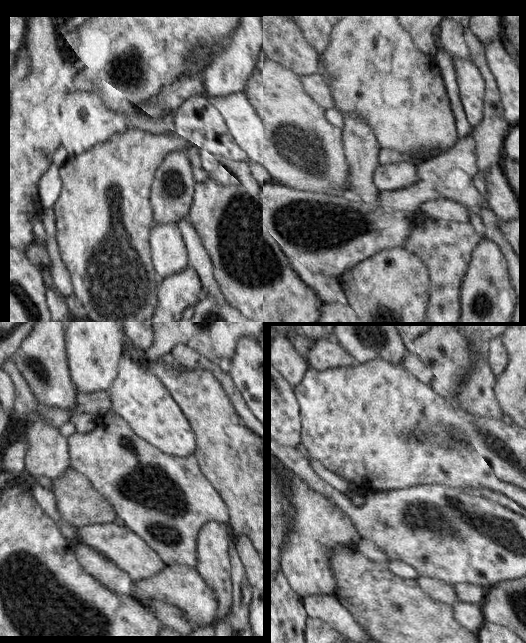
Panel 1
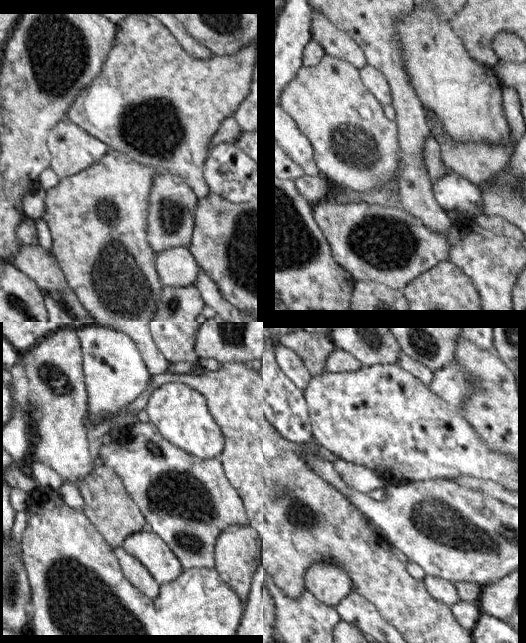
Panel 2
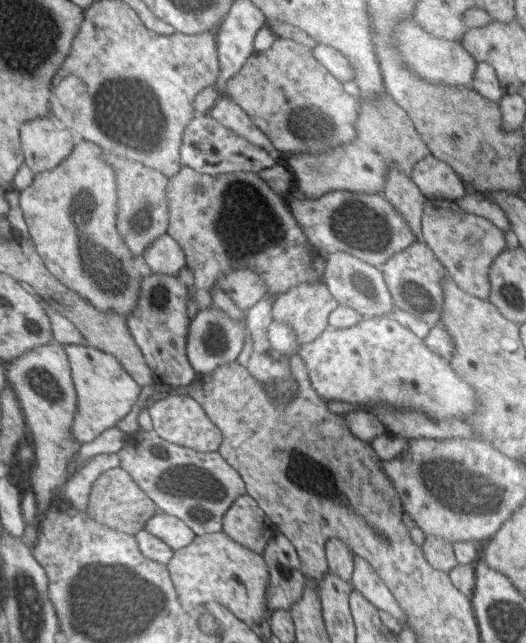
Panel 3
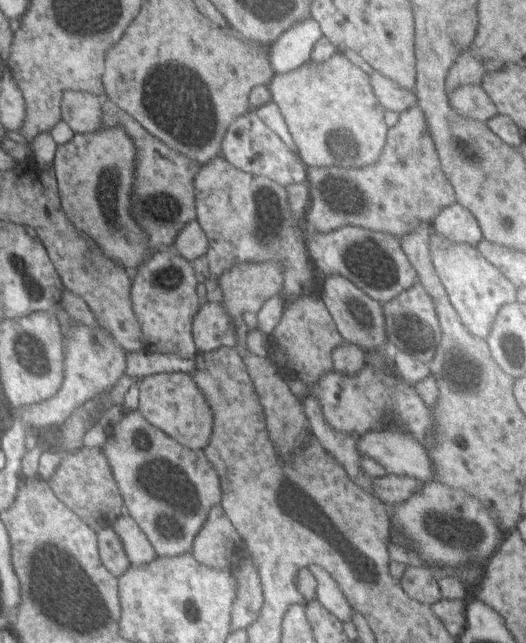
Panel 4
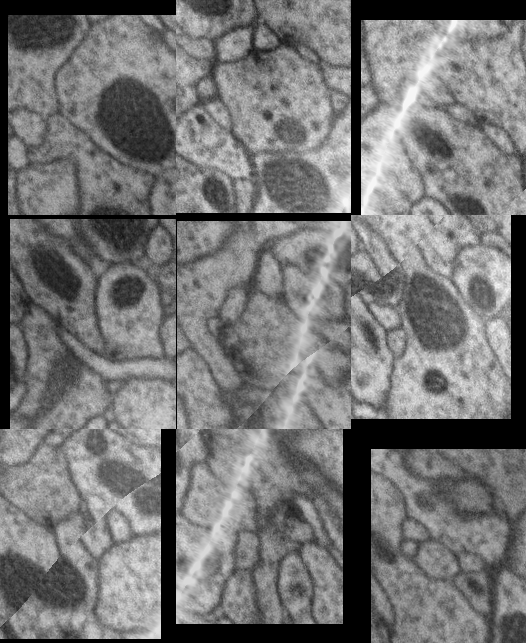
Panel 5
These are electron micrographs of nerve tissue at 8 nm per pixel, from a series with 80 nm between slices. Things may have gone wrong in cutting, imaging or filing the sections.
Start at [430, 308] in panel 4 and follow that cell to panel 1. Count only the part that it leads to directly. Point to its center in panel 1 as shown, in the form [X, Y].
[388, 292]

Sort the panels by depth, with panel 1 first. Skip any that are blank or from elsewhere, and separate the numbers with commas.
1, 2, 3, 4, 5

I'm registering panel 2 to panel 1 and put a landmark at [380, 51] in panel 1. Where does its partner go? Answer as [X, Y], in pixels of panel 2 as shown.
[434, 44]

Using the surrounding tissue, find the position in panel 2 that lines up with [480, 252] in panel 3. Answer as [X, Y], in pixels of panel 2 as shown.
[507, 274]

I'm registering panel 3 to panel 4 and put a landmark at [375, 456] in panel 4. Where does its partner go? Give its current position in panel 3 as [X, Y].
[382, 412]

